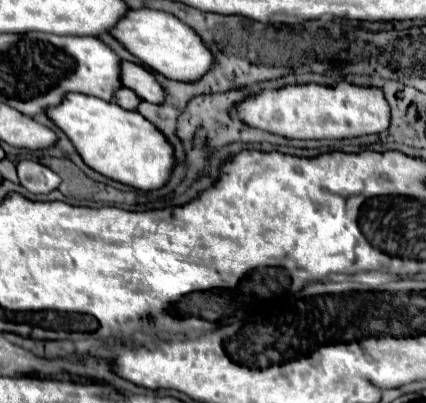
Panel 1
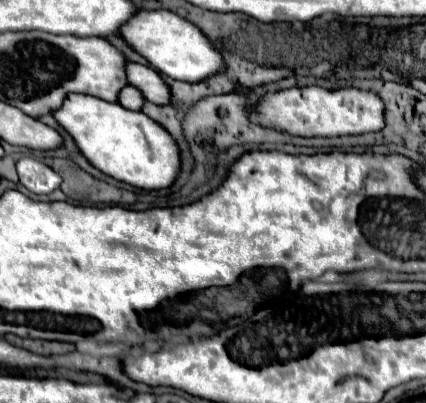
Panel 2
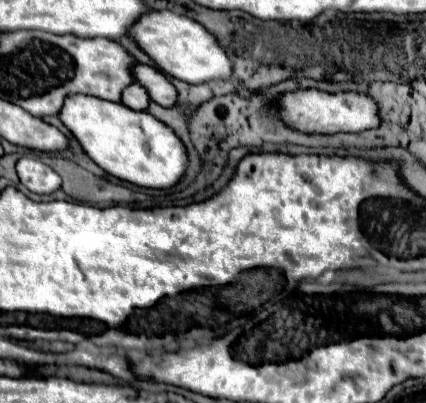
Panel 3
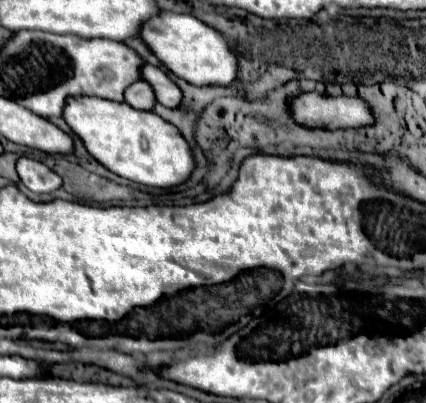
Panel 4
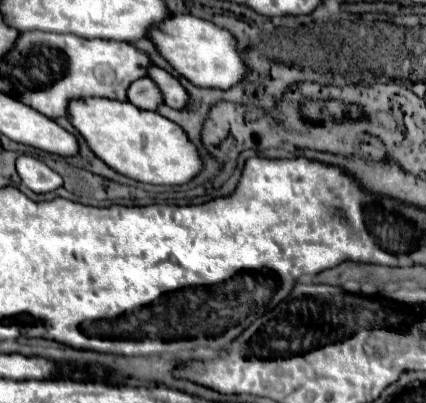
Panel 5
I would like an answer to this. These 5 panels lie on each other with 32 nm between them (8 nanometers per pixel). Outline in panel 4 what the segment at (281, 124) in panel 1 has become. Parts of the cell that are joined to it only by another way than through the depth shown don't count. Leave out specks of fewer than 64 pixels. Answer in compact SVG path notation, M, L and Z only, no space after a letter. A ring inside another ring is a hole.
M312 92L292 100L292 110L296 122L306 128L358 128L374 122L368 104L358 98L332 98Z

